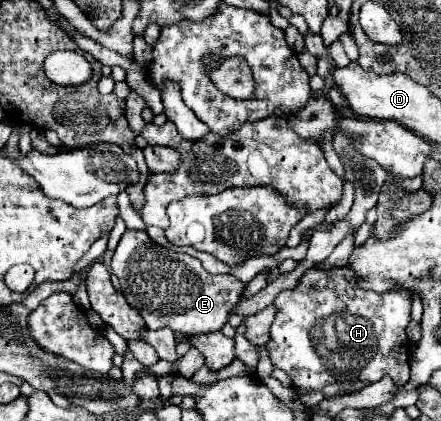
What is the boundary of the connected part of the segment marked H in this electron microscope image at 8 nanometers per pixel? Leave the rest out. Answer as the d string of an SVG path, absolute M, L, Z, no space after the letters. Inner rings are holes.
M331 268L331 270L307 270L295 284L295 288L287 288L287 290L281 290L277 294L277 298L273 300L273 306L277 308L277 316L275 316L275 322L271 326L271 340L267 344L267 350L269 350L269 356L271 356L271 362L275 368L281 368L285 370L295 388L299 390L309 390L309 388L315 388L315 390L321 390L325 396L335 396L335 394L349 394L349 392L355 392L359 390L359 382L377 382L381 380L385 374L391 376L395 380L395 384L403 386L409 382L409 338L407 338L407 324L409 324L409 314L411 314L411 294L405 290L405 288L397 288L397 290L389 290L389 292L371 292L371 290L363 290L357 286L355 282L355 276L351 274L349 268Z

